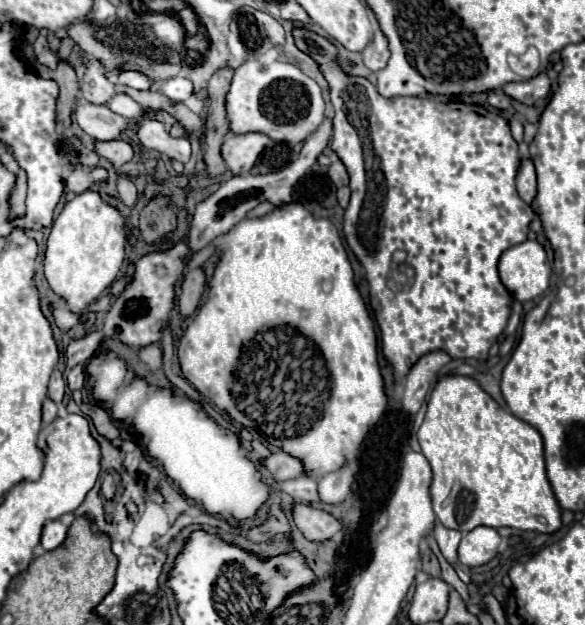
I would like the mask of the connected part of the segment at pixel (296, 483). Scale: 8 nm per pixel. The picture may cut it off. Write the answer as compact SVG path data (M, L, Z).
M294 478L282 484L282 490L290 494L294 500L300 500L304 504L316 504L320 502L318 496L318 484L312 478Z

